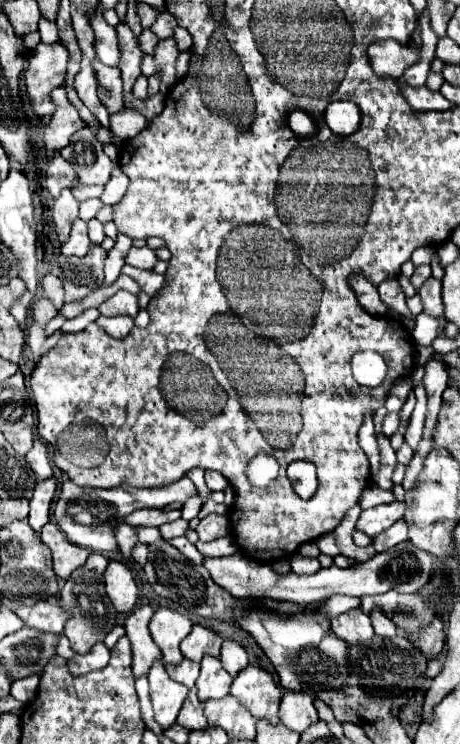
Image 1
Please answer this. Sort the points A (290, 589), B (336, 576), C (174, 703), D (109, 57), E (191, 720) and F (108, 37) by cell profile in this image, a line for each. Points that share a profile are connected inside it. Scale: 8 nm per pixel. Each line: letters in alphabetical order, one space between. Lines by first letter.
A B
C
D F
E

